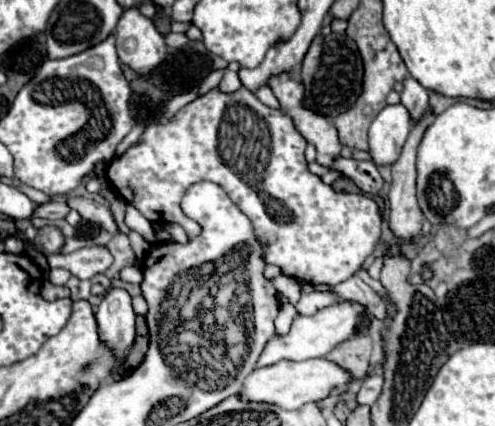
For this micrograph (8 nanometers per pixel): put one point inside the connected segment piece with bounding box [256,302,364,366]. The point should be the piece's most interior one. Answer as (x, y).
(310, 336)

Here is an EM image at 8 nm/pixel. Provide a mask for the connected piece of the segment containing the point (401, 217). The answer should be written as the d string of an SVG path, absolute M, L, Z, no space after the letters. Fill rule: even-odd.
M426 112L414 126L412 126L412 132L402 148L402 154L400 158L392 164L392 186L390 186L390 228L394 230L394 234L400 238L400 240L406 240L406 238L412 238L416 240L420 236L420 228L422 228L422 210L416 202L416 150L418 150L418 144L422 140L422 134L424 130L428 128L428 124L434 120L434 114L432 112Z

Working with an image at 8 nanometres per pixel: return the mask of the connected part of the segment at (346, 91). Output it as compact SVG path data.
M336 32L314 38L300 72L300 82L304 84L304 108L326 118L336 118L338 114L350 110L362 94L362 76L362 58L358 54L354 40L350 40L346 34Z

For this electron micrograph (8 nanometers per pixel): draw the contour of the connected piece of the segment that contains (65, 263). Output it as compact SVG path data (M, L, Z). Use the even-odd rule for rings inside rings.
M82 248L66 256L48 256L47 261L50 268L66 268L76 278L86 280L100 272L106 272L106 268L112 264L112 254L106 248Z

